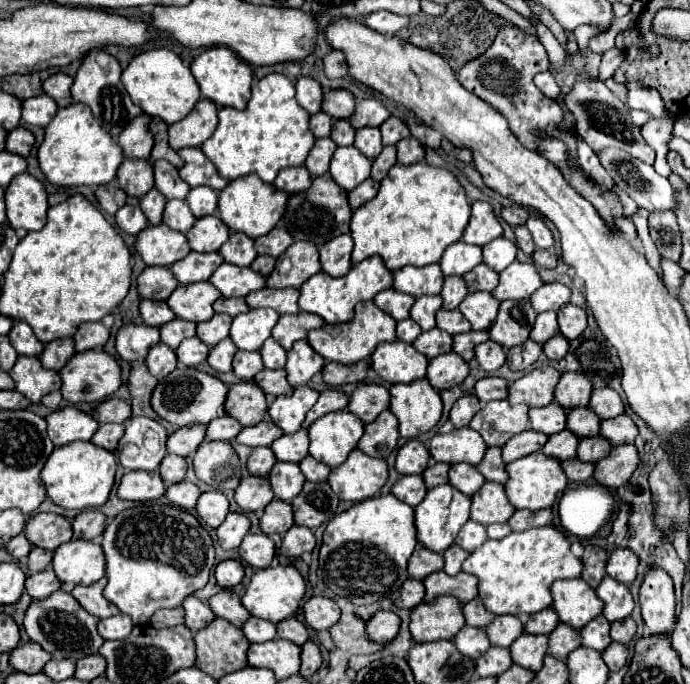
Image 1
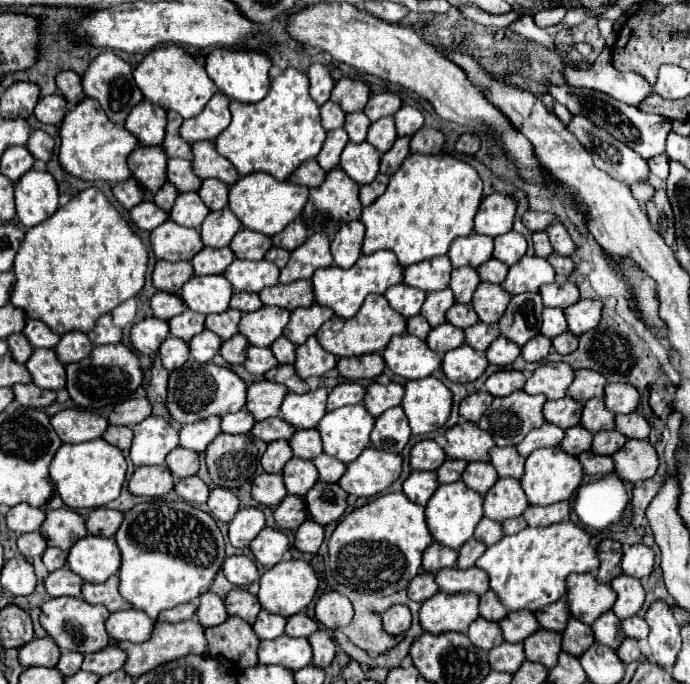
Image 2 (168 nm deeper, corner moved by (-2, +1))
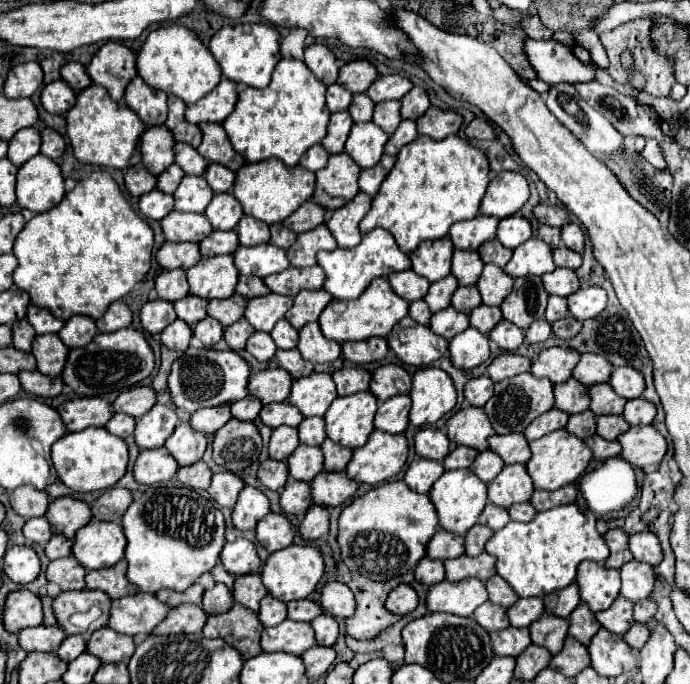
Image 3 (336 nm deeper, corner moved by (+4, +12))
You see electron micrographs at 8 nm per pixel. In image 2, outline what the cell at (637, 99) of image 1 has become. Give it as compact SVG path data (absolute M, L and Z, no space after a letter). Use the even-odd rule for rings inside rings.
M607 47L589 71L577 71L565 65L565 79L573 87L591 87L629 105L641 105L641 101L655 91L639 73L617 71L609 59Z

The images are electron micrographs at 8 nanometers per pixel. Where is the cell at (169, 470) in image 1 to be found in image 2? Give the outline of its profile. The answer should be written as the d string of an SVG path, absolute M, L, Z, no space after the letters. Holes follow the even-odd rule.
M177 447L167 455L167 467L169 467L169 471L173 473L175 479L191 477L199 469L199 455L195 451Z

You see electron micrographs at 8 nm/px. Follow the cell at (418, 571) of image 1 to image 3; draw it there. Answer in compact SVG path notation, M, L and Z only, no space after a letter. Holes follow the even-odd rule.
M439 530L427 546L427 556L433 560L449 560L465 554L465 538L447 530Z

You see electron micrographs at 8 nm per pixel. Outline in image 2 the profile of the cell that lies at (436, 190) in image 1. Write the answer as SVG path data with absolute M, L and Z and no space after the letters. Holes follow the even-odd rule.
M447 153L441 155L409 155L399 171L389 179L389 185L381 197L375 199L369 207L363 207L361 223L365 225L365 241L363 253L375 253L381 249L389 249L397 255L401 267L409 267L413 263L445 255L453 239L473 233L473 217L477 213L479 201L483 195L483 183L477 171L455 159Z

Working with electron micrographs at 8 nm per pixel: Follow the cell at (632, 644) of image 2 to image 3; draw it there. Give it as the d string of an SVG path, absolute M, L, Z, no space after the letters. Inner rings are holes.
M635 622L625 634L623 634L623 638L625 638L625 642L635 650L635 652L639 652L641 648L643 648L643 644L649 640L649 626L647 624L639 624L639 622Z

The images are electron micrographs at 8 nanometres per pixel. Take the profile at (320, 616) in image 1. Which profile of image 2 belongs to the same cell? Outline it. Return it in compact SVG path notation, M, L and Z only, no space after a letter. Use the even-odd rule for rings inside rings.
M337 591L323 593L315 603L315 619L331 631L349 625L351 617L353 617L351 601L339 595Z

